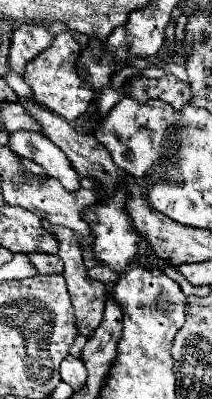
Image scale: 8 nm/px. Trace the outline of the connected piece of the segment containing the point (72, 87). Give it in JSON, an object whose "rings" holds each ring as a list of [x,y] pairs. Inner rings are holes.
{"rings":[[[61,32],[53,38],[53,44],[43,50],[43,54],[27,64],[23,76],[35,94],[35,102],[65,120],[77,120],[89,110],[95,100],[95,92],[91,92],[91,86],[87,86],[87,82],[77,74],[77,56],[81,51],[82,47],[69,32]]]}

